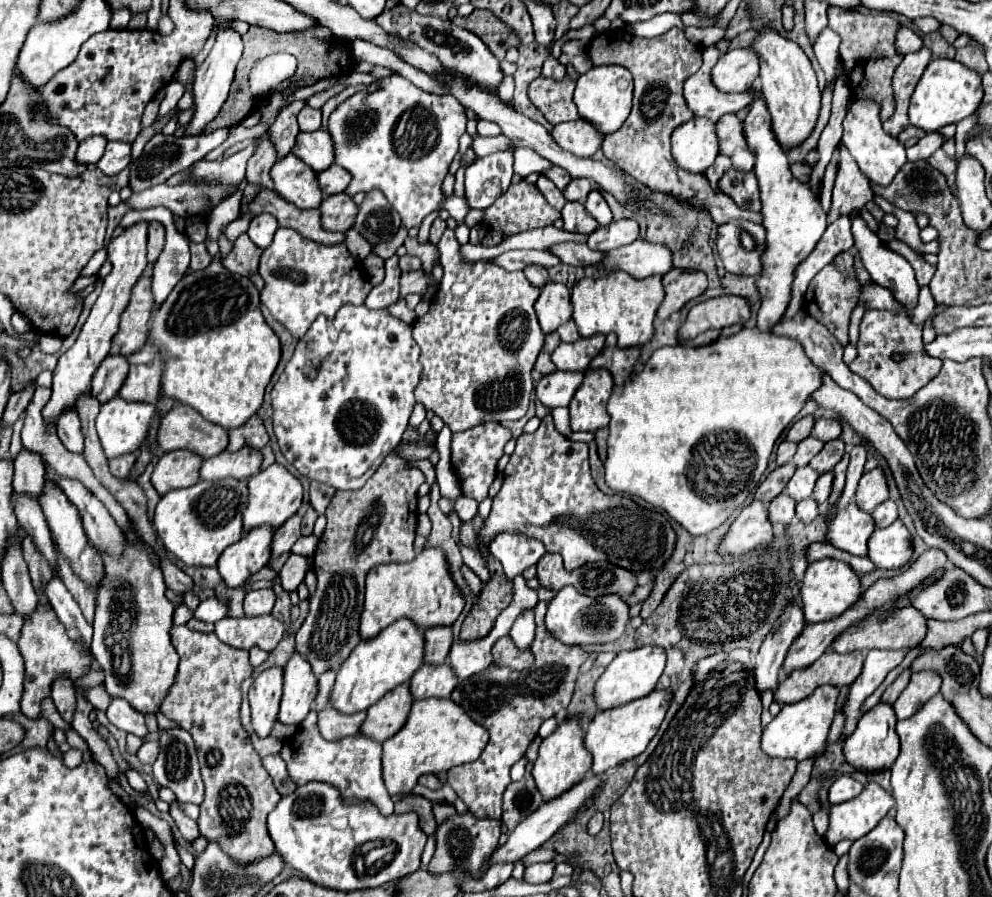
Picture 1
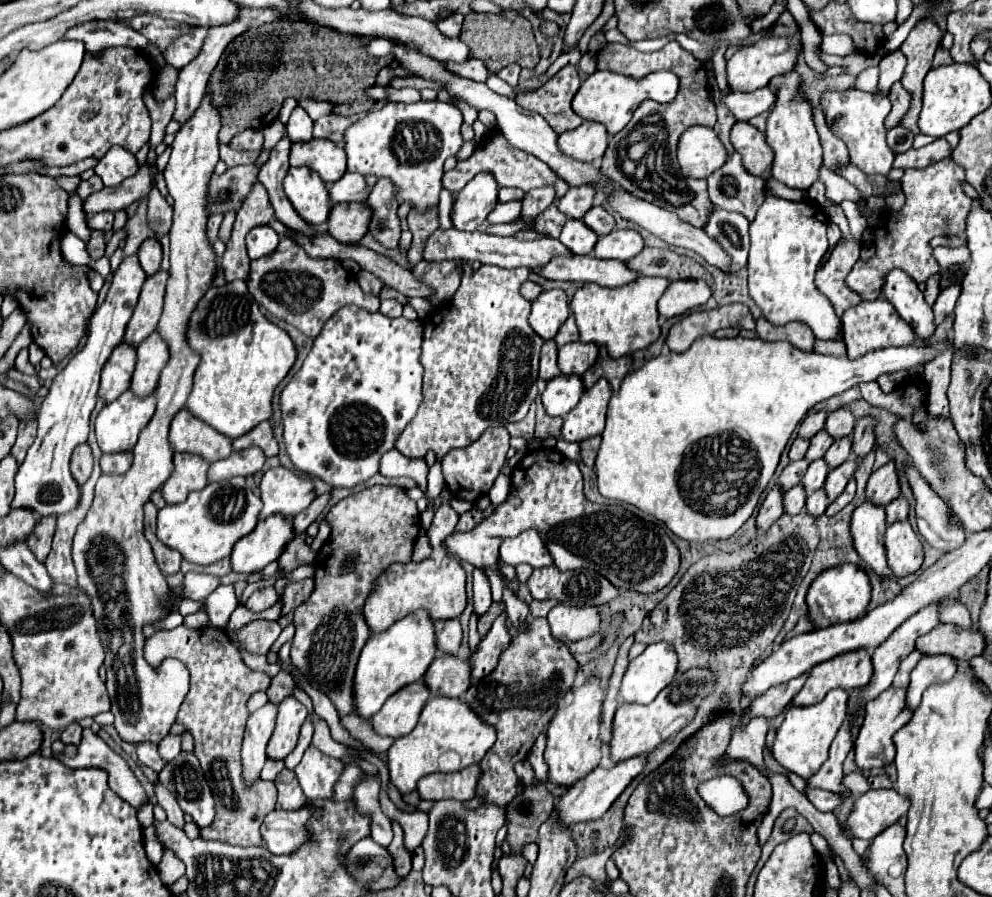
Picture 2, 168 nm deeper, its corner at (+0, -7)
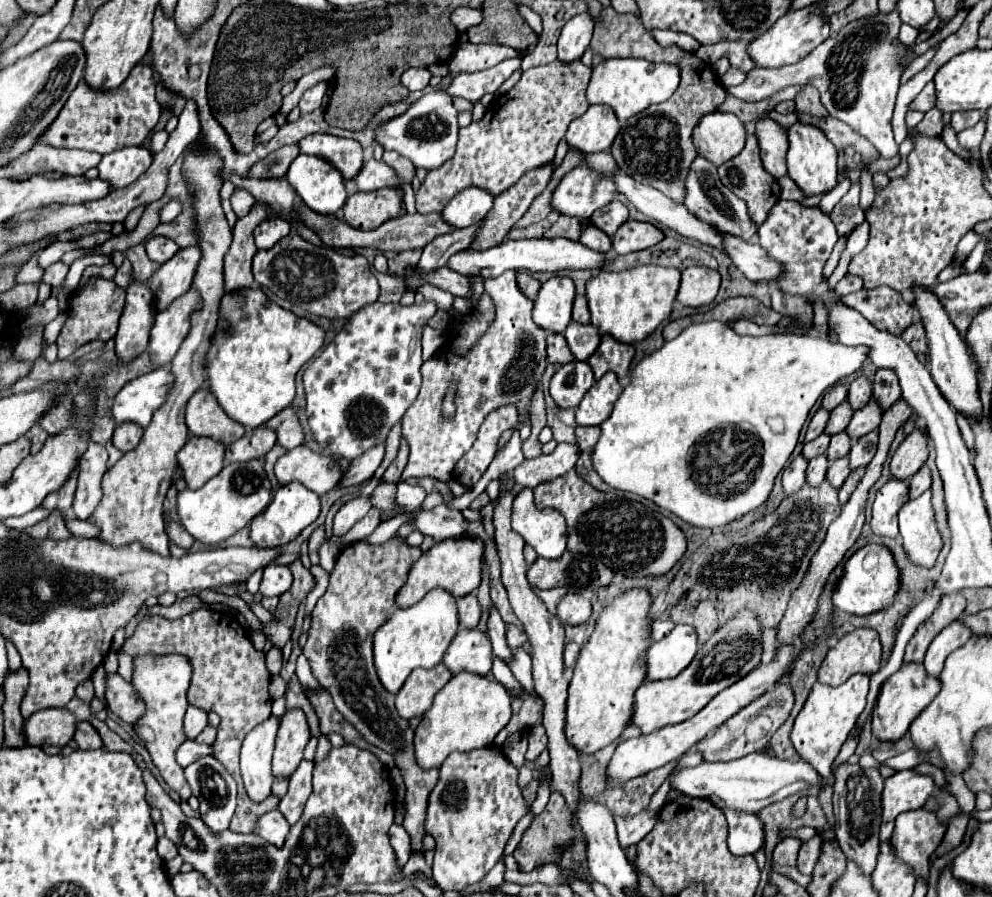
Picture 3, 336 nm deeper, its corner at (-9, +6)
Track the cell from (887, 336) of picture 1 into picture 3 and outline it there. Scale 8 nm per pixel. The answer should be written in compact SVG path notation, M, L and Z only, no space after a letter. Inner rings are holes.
M877 287L875 291L861 289L841 297L841 301L857 309L871 325L879 327L879 331L889 331L893 335L901 335L913 323L915 315L915 309L891 287Z

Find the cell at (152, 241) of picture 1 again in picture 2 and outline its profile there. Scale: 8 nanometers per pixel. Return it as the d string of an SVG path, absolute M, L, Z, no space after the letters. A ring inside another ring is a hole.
M148 238L142 242L140 250L138 250L138 260L142 270L146 272L146 276L152 276L160 270L160 262L162 262L162 246L158 240Z

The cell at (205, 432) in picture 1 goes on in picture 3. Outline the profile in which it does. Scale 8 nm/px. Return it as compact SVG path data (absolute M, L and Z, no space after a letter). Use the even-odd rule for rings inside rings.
M203 385L189 399L185 423L193 435L211 437L223 445L231 445L235 439L243 437L243 433L245 433L241 423L237 423L225 415L225 411L213 399L207 385Z

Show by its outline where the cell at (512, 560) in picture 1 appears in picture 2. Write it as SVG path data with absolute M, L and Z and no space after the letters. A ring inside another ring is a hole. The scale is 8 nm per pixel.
M524 530L514 538L504 538L500 556L506 564L530 564L532 568L544 568L552 564L552 556L536 530Z

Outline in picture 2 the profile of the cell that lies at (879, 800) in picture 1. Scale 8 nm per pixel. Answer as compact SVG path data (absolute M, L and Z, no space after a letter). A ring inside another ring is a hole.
M894 788L888 790L868 790L862 794L856 804L854 812L850 814L850 830L854 838L872 840L884 828L892 826L900 820L910 808L910 800L898 794Z

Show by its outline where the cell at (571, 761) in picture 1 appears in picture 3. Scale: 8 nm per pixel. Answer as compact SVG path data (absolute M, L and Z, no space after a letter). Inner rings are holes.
M633 589L619 595L597 619L597 627L587 645L579 651L573 679L569 683L569 699L567 699L567 717L565 717L565 737L571 747L579 753L595 753L607 747L613 739L617 739L623 727L631 721L633 713L633 693L645 679L645 669L641 661L643 651L649 647L649 593L645 589Z

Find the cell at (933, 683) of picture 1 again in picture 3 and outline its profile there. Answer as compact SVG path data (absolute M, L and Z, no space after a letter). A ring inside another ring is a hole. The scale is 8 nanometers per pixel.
M953 621L949 627L945 627L929 645L927 649L927 655L925 655L925 669L927 669L927 675L931 677L937 677L943 669L943 663L945 659L959 647L963 647L963 643L967 643L971 637L971 631L959 623L959 621Z

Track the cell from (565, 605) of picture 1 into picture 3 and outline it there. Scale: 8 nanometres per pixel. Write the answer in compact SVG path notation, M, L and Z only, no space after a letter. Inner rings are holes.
M567 593L557 603L557 617L567 625L581 625L591 617L591 603L577 593Z

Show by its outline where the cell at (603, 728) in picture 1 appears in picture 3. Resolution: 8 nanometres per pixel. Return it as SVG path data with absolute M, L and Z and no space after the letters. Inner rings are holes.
M739 611L725 627L721 627L705 645L699 647L693 663L683 669L677 677L667 679L667 681L645 681L637 691L635 691L635 707L633 707L633 717L631 723L641 729L643 735L657 731L659 727L665 725L675 725L681 723L689 717L693 717L697 711L701 711L717 693L745 677L751 669L755 669L761 661L761 633L759 633L759 621L751 611Z

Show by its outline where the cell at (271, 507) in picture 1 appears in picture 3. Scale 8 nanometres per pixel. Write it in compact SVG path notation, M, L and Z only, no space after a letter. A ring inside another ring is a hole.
M305 445L291 449L291 453L285 453L275 463L275 477L279 481L279 487L297 481L317 495L331 491L339 483L341 475L343 473L333 459L315 453Z

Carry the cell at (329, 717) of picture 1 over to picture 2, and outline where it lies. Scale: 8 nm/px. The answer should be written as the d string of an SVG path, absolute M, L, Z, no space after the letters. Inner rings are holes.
M348 716L342 720L342 726L354 736L358 738L364 746L373 749L379 753L386 752L393 744L394 739L390 737L381 737L373 730L371 722L362 720L358 716Z

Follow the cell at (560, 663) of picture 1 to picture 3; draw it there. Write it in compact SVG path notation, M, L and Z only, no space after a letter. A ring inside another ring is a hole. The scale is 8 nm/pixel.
M521 689L521 693L517 697L513 697L511 701L511 707L513 707L513 717L511 717L511 723L495 737L495 743L497 745L503 745L513 733L519 733L525 729L525 733L529 729L533 729L535 725L541 725L541 711L543 711L543 701L535 695L531 695L529 691Z

